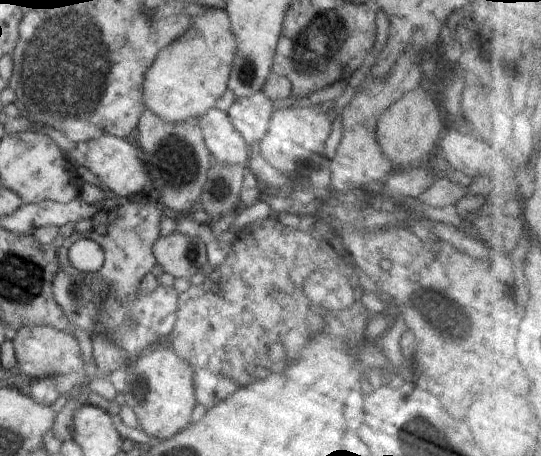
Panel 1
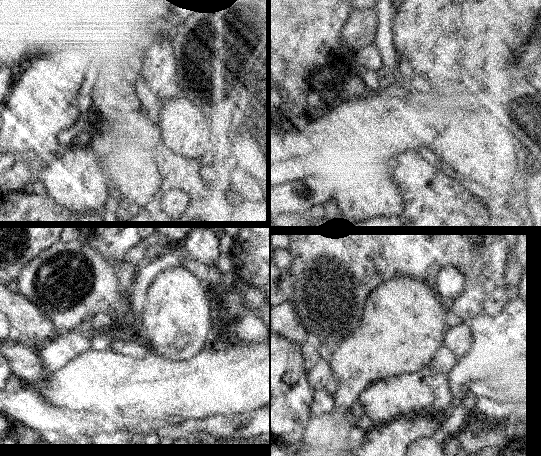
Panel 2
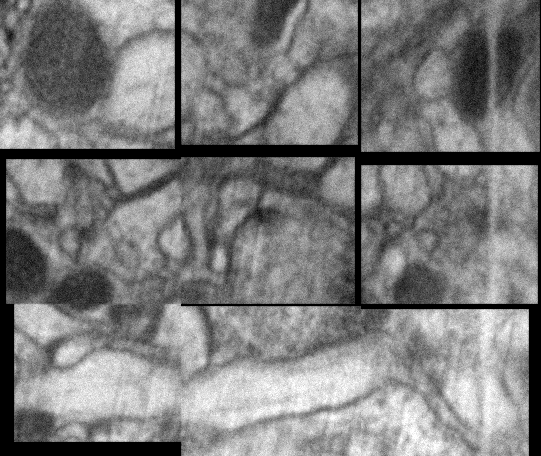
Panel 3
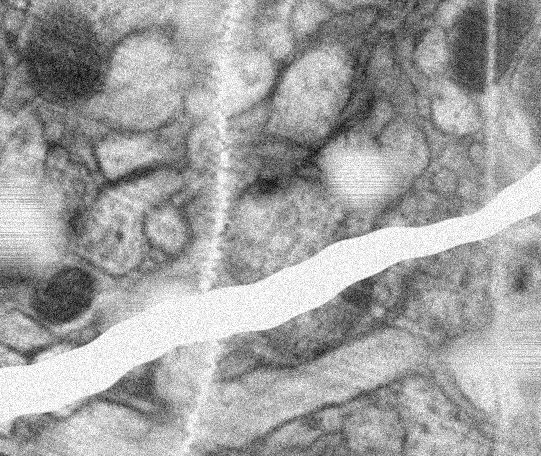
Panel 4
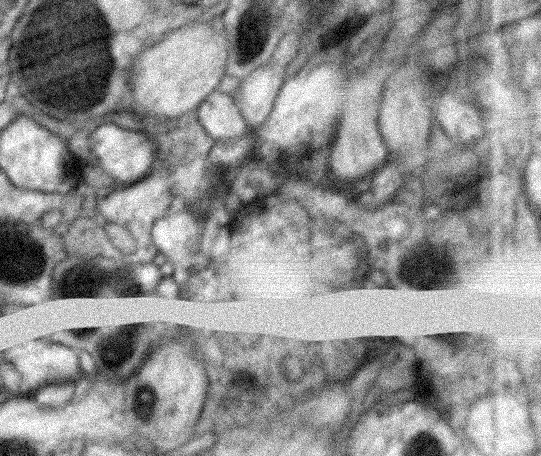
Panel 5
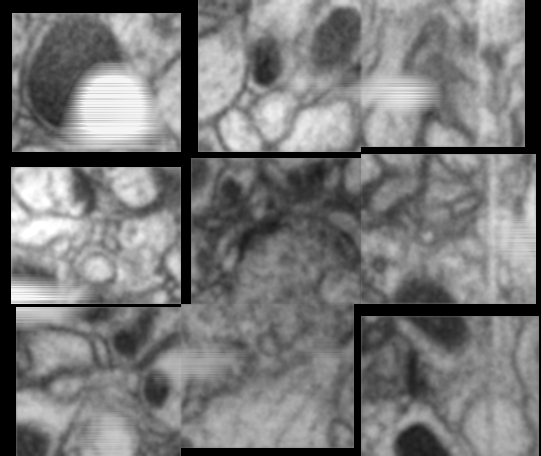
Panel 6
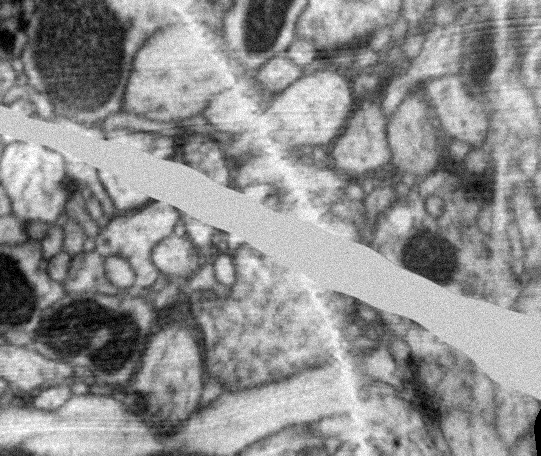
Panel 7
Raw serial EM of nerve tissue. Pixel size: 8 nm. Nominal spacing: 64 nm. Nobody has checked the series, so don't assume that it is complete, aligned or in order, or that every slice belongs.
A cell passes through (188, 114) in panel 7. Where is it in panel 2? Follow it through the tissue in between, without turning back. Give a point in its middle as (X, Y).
(403, 325)

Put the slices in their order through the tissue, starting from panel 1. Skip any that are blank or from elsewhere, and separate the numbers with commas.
1, 6, 5, 7, 3, 4, 2

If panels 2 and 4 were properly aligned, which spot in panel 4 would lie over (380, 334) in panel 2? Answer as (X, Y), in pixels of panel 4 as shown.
(116, 91)

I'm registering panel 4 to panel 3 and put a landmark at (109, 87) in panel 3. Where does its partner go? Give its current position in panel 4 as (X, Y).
(106, 83)

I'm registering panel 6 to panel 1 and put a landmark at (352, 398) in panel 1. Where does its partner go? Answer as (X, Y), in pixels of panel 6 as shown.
(344, 390)

